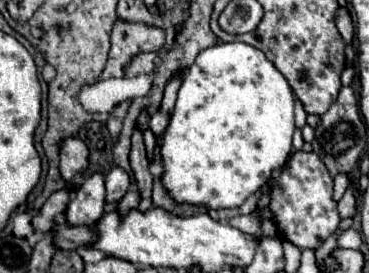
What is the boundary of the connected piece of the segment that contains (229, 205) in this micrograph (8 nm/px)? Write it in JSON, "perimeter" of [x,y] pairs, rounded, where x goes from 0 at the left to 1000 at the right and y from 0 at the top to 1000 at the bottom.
{"perimeter":[[[588,158],[545,187],[528,231],[501,260],[480,341],[458,458],[431,516],[442,597],[436,670],[474,744],[512,744],[561,766],[642,766],[734,656],[740,626],[767,612],[799,480],[794,451],[799,348],[778,289],[740,245],[713,187],[664,158]]]}

